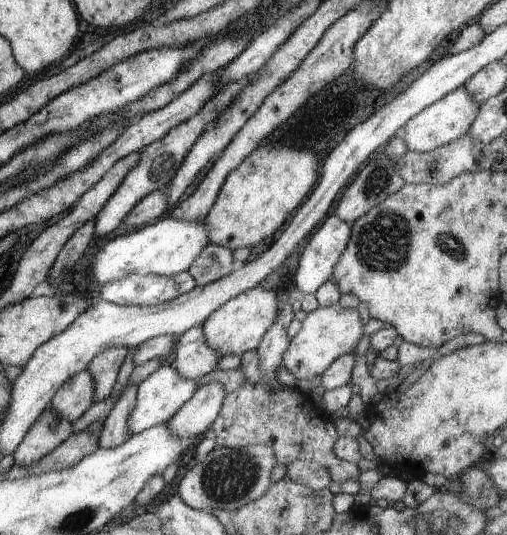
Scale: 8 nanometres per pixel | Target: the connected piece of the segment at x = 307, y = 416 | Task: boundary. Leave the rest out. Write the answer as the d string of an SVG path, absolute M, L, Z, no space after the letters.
M257 350L240 357L238 369L243 373L244 381L238 389L224 396L218 417L209 427L209 434L216 438L215 447L238 449L246 446L271 446L282 465L306 460L325 467L331 479L340 484L347 479L360 479L358 475L350 475L348 463L338 459L332 451L334 442L340 438L332 415L320 407L310 393L298 386L279 386L276 382L267 382Z

